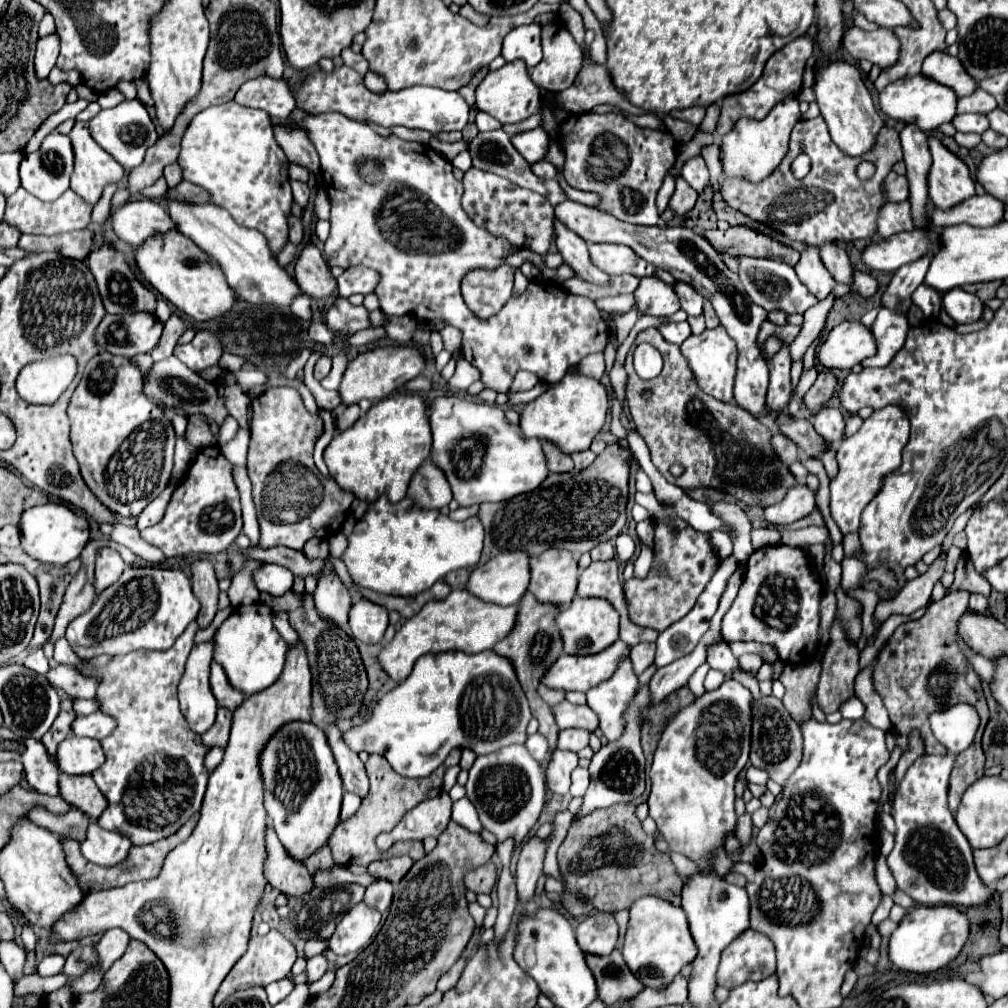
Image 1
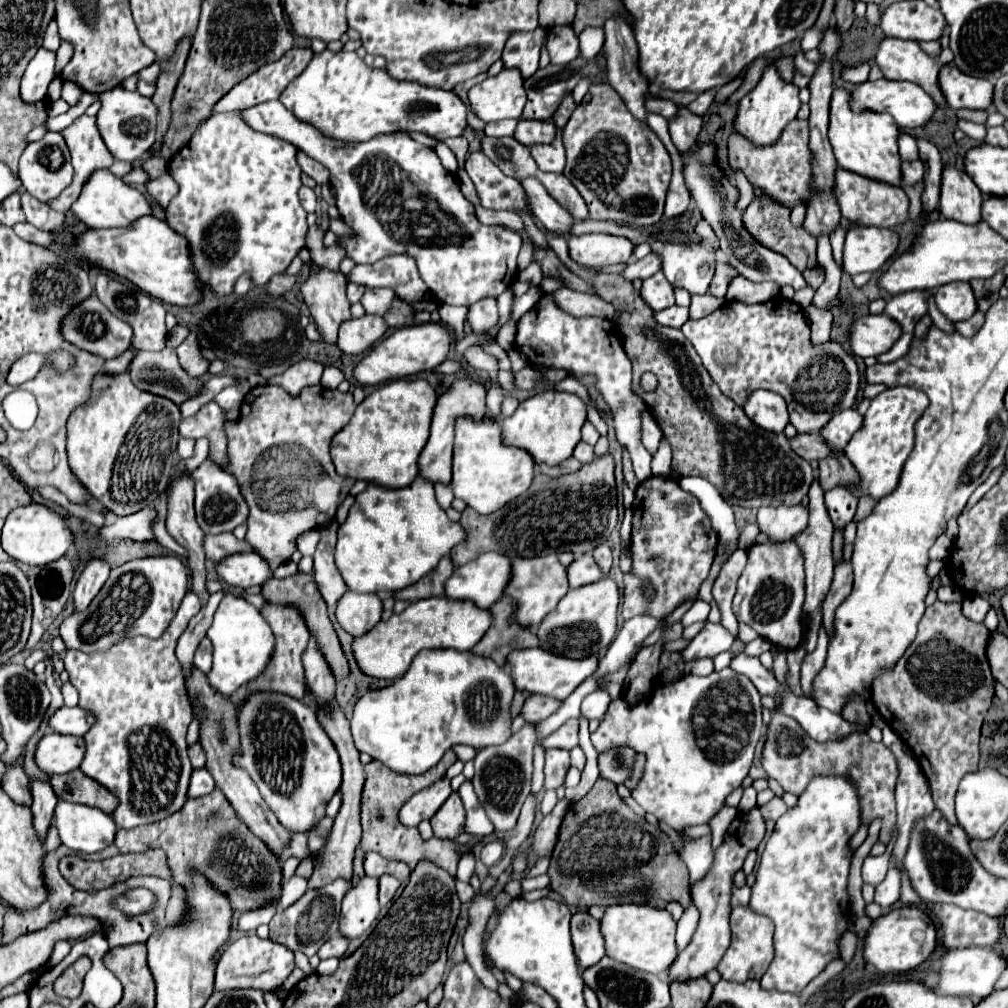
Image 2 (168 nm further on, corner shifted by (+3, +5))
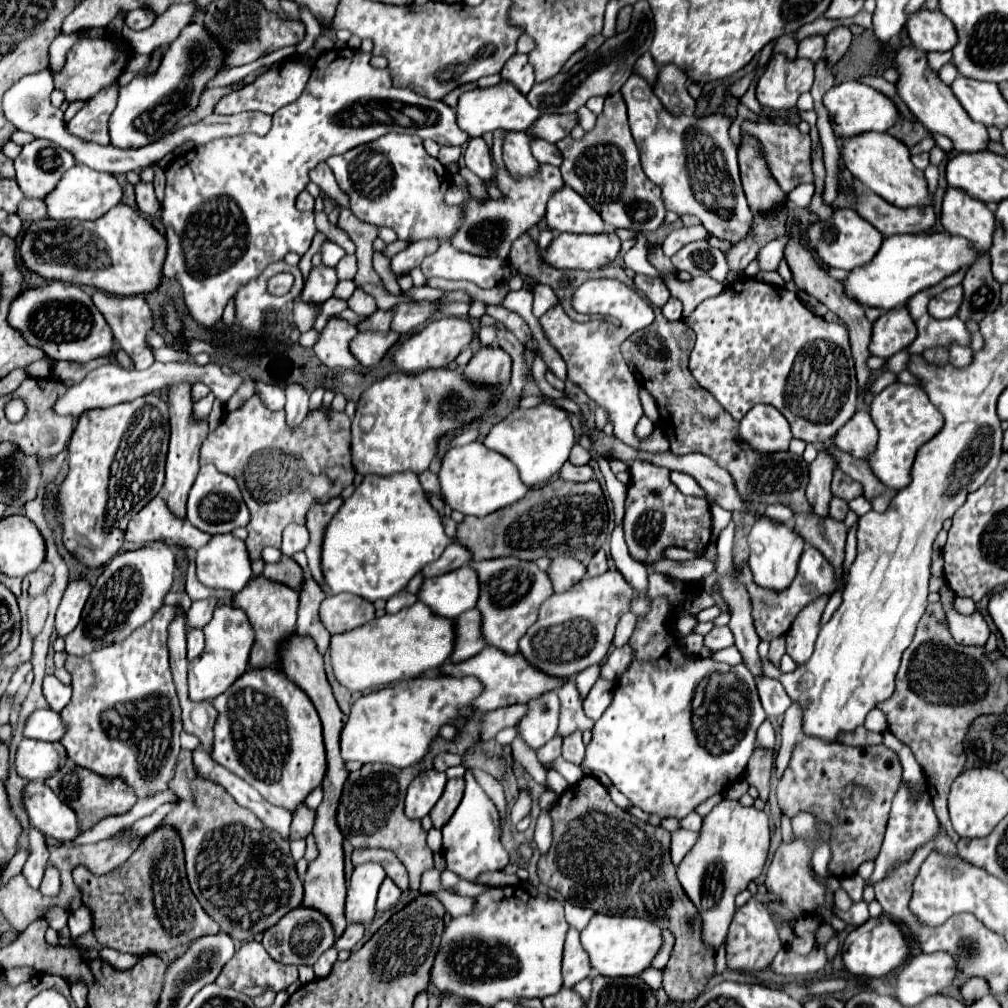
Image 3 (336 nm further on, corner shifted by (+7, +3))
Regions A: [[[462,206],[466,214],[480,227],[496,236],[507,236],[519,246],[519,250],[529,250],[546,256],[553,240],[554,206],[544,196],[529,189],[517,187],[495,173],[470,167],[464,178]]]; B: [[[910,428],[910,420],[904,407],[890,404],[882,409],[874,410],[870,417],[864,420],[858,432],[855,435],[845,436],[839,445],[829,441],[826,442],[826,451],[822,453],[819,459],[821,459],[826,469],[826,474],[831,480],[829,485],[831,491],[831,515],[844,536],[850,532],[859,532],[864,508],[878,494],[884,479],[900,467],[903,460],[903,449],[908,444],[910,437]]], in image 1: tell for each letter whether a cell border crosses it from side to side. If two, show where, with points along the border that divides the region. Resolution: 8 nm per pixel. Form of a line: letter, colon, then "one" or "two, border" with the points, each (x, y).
A: one
B: two, border (838, 445), (835, 453), (838, 469), (835, 476), (830, 479)

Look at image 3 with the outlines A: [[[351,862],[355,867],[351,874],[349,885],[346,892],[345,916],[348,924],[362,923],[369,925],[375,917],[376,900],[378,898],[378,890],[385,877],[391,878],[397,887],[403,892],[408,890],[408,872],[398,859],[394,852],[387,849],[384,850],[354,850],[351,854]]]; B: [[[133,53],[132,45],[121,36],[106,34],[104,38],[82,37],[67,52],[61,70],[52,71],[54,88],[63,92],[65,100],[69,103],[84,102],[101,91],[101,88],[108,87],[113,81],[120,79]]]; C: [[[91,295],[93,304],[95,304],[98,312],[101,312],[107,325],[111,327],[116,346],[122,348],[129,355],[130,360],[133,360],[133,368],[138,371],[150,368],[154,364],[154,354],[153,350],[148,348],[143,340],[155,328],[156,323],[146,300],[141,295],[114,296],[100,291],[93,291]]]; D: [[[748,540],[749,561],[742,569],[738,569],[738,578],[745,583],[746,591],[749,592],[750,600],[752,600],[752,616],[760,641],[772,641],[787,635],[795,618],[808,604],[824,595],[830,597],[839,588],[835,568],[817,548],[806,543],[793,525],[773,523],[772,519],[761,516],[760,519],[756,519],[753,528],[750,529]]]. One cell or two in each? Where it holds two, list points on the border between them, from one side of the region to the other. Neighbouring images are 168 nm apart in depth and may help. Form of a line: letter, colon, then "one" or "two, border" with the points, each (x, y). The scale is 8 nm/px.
A: two, border (354, 866), (366, 861), (377, 861), (383, 868), (386, 876)
B: one
C: one
D: two, border (807, 544), (801, 552), (792, 581), (780, 591), (755, 583), (747, 564)

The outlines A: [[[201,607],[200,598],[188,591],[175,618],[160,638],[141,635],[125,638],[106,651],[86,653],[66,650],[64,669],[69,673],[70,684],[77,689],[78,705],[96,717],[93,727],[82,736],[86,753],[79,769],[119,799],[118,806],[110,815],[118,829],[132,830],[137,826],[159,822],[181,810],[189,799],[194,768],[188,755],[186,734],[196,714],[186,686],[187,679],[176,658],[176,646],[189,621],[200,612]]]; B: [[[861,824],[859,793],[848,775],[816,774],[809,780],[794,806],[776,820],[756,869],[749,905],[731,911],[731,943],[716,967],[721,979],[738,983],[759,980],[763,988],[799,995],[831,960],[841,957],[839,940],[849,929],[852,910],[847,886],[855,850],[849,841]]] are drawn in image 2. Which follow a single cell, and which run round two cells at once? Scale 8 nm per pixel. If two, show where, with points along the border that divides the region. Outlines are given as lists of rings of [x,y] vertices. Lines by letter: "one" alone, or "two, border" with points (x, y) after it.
A: one
B: two, border (747, 905), (756, 913), (765, 915), (773, 924), (773, 955), (760, 981)

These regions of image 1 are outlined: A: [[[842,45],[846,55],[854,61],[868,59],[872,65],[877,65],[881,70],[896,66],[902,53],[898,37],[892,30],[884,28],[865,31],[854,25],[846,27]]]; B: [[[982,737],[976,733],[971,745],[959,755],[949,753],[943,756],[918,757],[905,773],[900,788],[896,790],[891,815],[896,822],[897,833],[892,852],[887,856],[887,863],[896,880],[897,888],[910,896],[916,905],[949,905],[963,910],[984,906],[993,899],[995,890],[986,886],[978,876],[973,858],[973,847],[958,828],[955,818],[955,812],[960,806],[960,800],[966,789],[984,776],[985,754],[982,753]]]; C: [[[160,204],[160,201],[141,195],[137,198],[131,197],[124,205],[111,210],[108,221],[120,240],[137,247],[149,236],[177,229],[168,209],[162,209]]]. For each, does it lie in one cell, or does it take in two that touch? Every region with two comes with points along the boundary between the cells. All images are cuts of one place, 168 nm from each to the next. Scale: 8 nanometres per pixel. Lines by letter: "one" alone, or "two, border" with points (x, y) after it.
A: one
B: two, border (955, 755), (947, 782), (948, 807), (954, 814)
C: one

